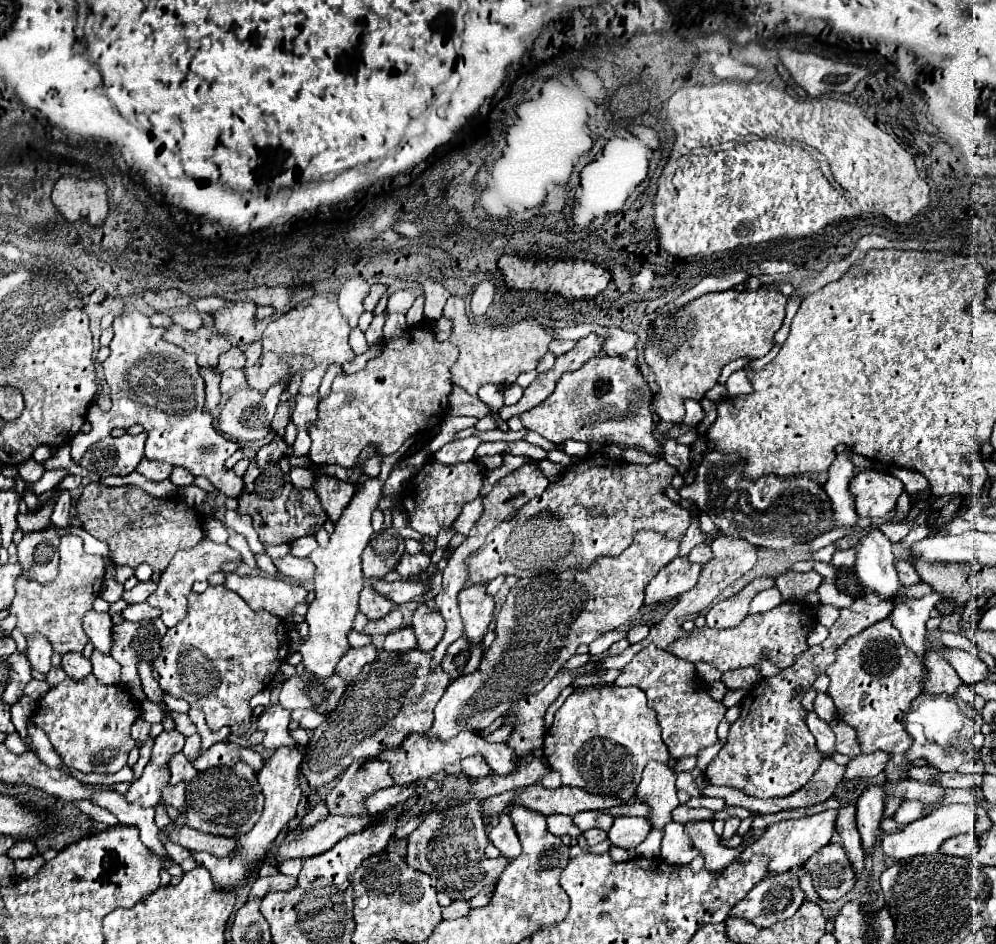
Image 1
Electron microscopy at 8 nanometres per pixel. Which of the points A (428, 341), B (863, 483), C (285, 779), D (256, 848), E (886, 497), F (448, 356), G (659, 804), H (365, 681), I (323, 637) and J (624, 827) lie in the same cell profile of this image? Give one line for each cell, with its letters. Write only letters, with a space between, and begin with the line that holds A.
A F
B E
C D
G
H
I
J

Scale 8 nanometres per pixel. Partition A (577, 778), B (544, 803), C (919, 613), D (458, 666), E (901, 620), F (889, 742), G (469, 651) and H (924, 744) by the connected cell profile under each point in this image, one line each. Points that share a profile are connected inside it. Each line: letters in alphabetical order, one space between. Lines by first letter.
A
B
C E
D G
F
H

